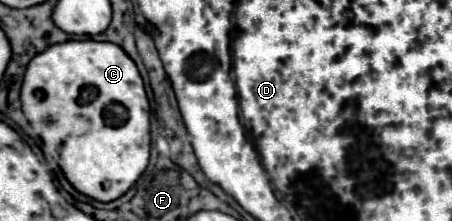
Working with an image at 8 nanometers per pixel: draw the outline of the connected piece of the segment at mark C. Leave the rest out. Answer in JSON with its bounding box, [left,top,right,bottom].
[21,39,151,203]

